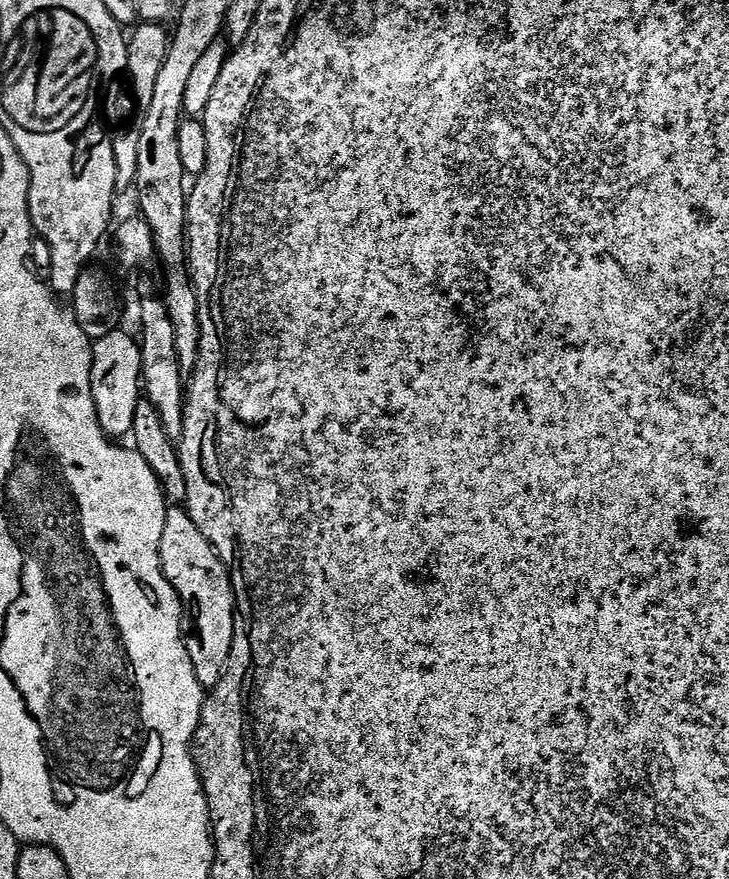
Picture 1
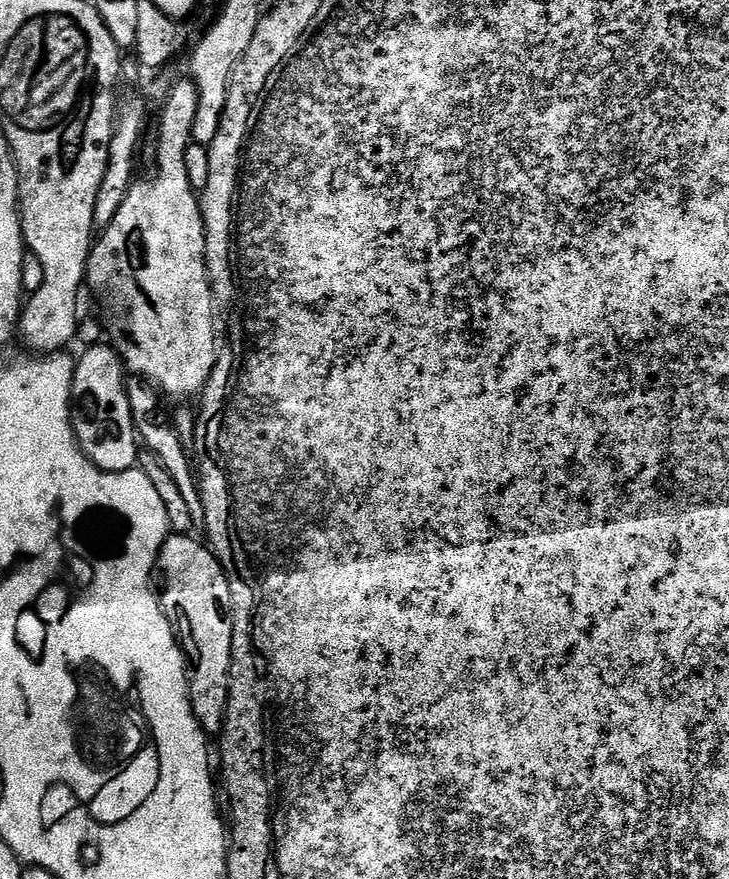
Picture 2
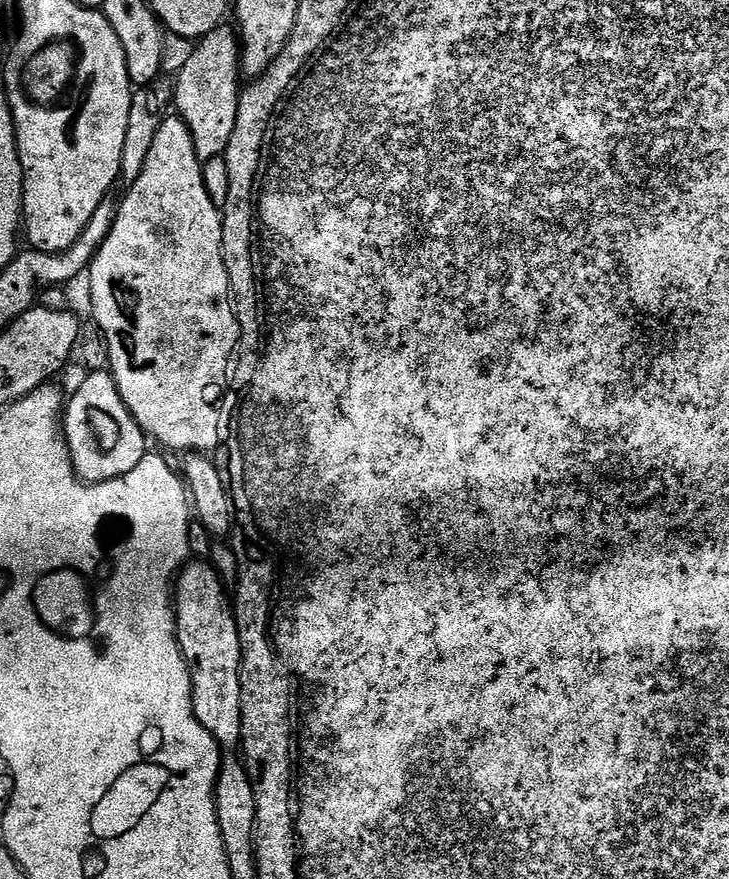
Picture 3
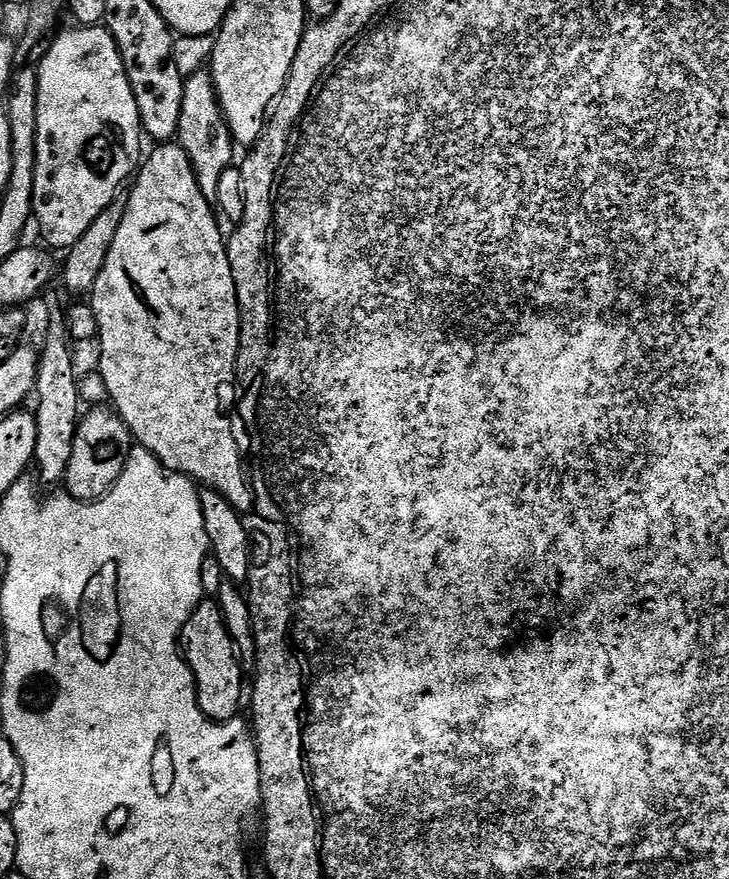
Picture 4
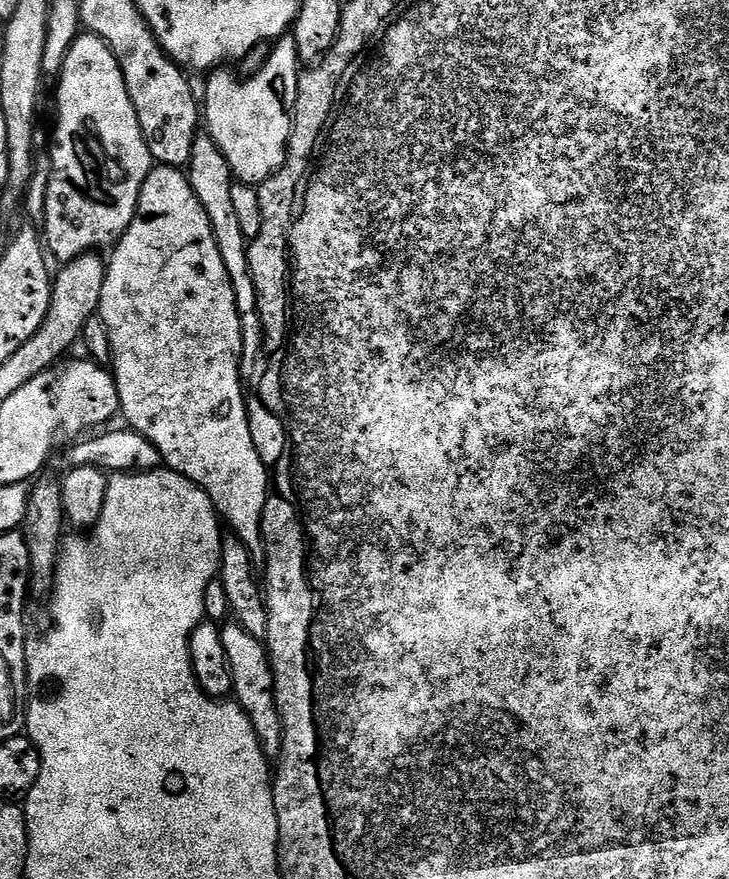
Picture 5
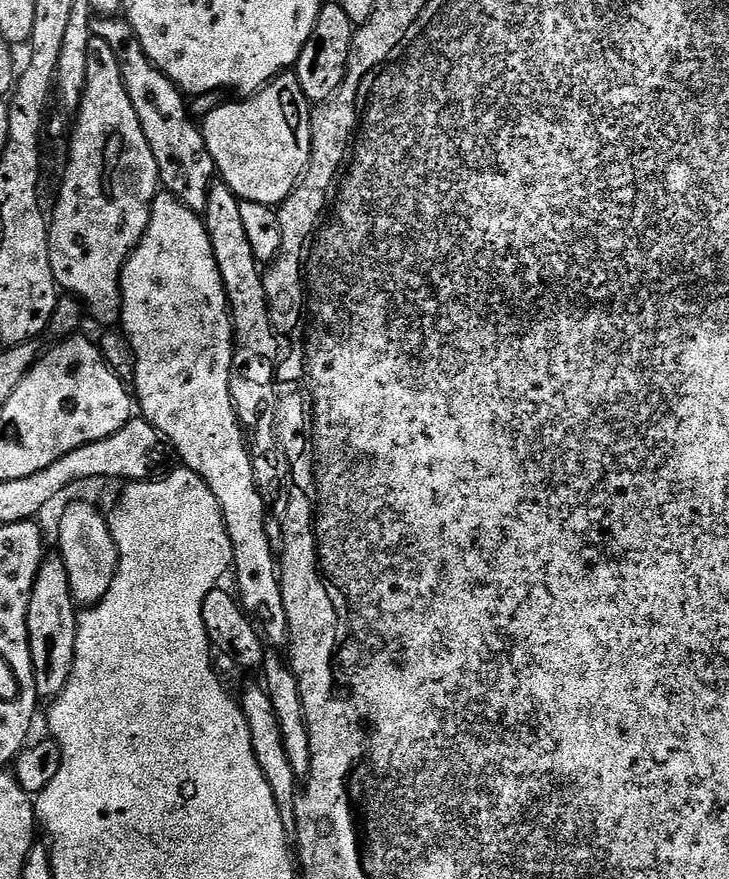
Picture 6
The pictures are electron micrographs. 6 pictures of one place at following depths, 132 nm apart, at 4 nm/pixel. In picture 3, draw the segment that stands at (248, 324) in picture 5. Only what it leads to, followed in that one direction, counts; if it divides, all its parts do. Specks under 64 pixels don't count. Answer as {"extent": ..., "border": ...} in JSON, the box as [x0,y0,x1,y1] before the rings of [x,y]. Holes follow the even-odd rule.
{"extent":[174,26,242,162],"border":[[[221,26],[200,37],[190,60],[174,80],[174,108],[186,122],[201,162],[223,157],[238,118],[242,91],[240,37],[235,27],[228,27]]]}

